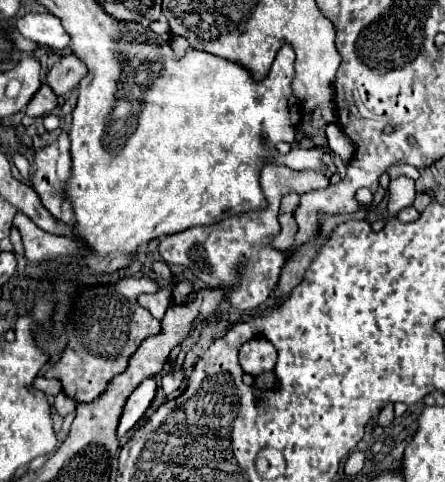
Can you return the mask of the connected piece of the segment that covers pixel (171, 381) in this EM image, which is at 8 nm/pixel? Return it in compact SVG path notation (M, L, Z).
M174 371L174 373L168 373L162 377L162 391L166 395L178 391L182 387L182 379L184 379L184 373L182 371Z

